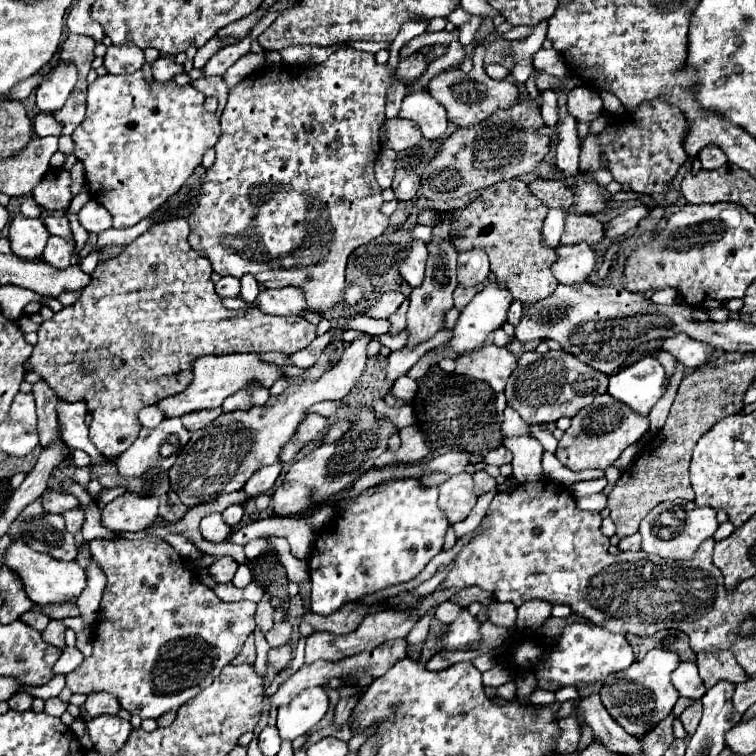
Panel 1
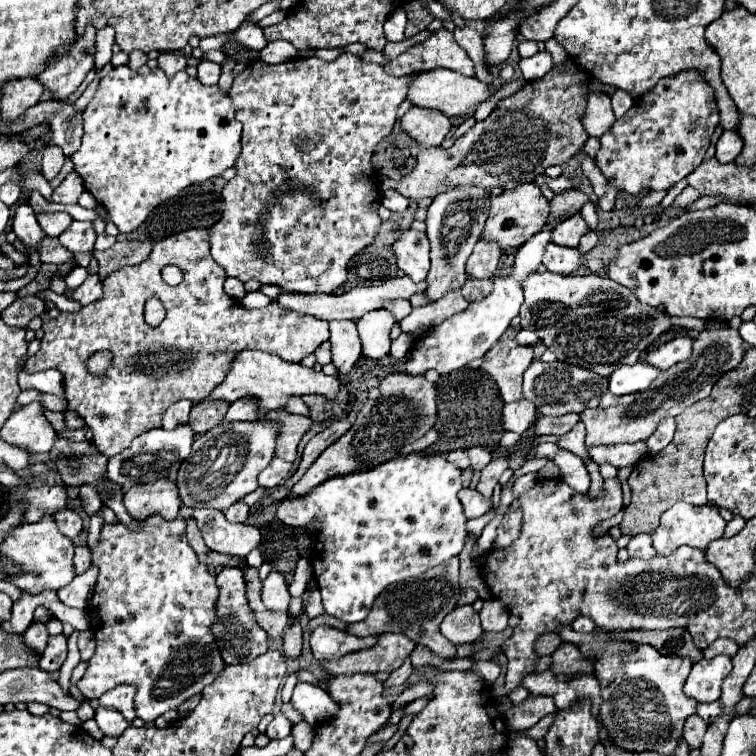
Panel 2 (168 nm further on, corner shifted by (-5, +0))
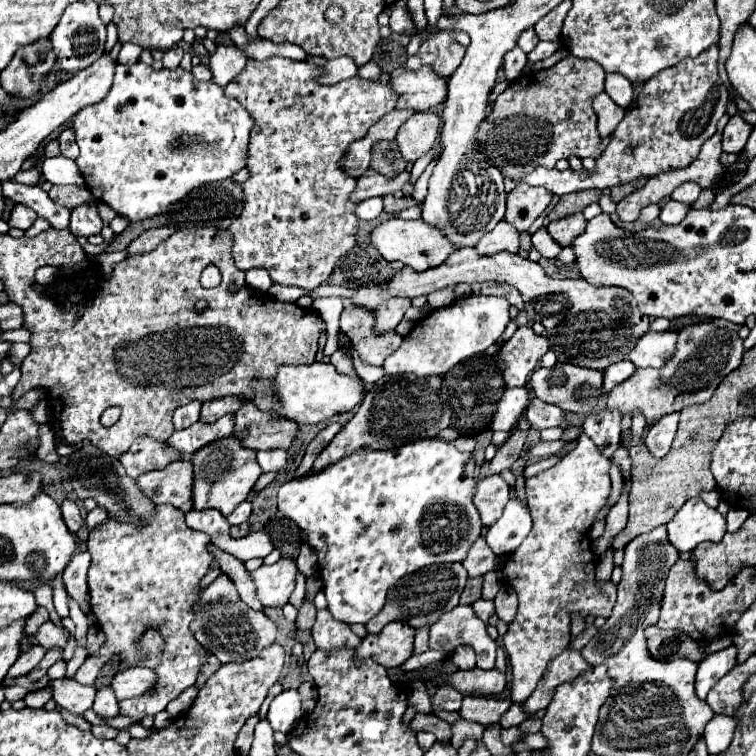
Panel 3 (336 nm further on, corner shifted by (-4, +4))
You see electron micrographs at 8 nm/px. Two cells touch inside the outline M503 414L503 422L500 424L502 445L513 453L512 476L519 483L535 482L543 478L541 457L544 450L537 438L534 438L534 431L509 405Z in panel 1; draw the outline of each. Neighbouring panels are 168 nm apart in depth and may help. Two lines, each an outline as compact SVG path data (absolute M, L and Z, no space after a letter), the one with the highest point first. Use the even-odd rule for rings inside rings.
M509 405L506 406L503 414L503 422L500 424L503 439L522 435L534 436L534 431L532 431L530 425L526 424L519 417L518 412L515 412Z
M517 436L503 439L503 446L513 454L513 477L519 483L535 482L544 477L541 466L543 447L534 436Z

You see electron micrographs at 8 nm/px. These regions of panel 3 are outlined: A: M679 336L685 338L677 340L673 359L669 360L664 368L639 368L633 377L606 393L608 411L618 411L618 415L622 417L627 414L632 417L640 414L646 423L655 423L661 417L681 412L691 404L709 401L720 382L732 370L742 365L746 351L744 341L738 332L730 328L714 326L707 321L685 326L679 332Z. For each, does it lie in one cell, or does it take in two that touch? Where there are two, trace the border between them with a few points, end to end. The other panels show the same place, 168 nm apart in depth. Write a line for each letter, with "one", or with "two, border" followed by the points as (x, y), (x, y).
A: one

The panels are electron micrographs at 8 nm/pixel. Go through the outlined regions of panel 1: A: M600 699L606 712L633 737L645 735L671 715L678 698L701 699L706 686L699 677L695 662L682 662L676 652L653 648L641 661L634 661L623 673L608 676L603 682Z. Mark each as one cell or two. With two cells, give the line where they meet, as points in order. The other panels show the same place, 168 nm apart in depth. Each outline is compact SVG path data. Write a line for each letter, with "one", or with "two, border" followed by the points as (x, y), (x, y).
A: two, border (680, 661), (670, 675), (672, 685), (680, 695)

